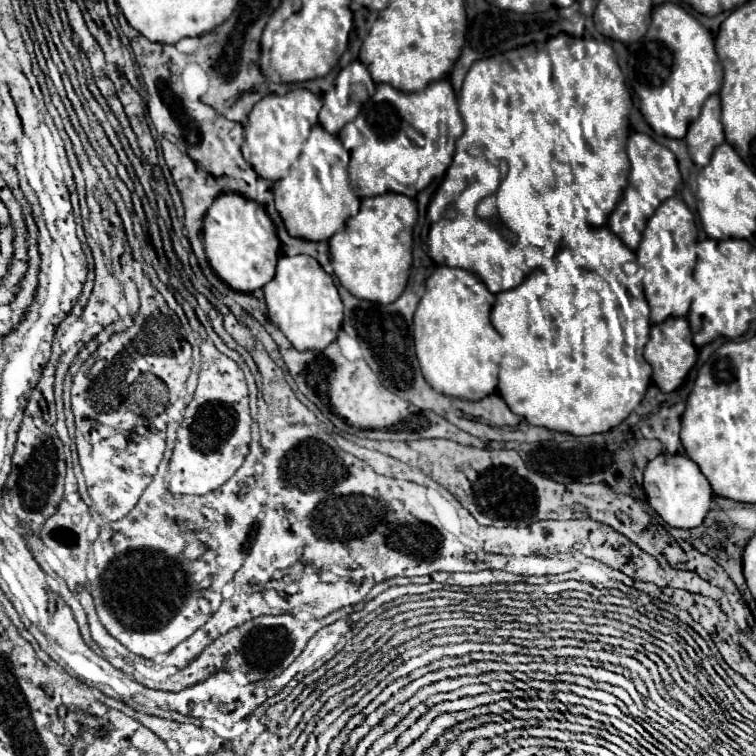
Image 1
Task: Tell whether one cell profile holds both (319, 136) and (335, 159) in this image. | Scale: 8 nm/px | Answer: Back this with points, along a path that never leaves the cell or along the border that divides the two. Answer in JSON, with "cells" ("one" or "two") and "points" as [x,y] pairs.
{"cells":"one","points":[[329,149]]}

